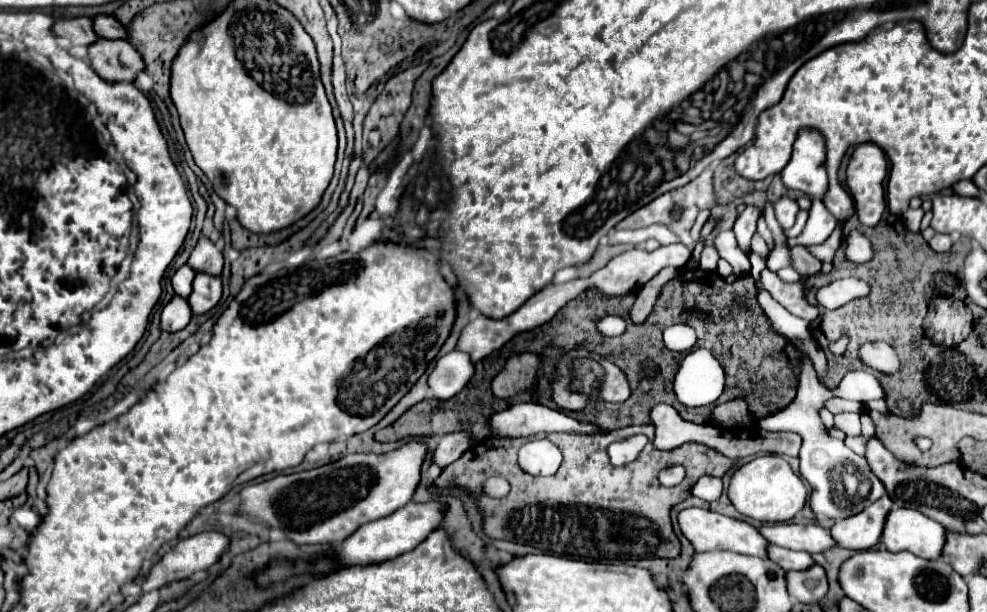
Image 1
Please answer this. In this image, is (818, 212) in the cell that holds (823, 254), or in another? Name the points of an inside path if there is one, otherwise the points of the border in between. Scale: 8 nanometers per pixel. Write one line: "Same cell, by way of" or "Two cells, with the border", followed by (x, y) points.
Two cells, with the border (808, 246), (819, 245), (825, 242), (828, 239), (828, 237), (830, 237), (834, 229), (836, 229), (839, 222)

